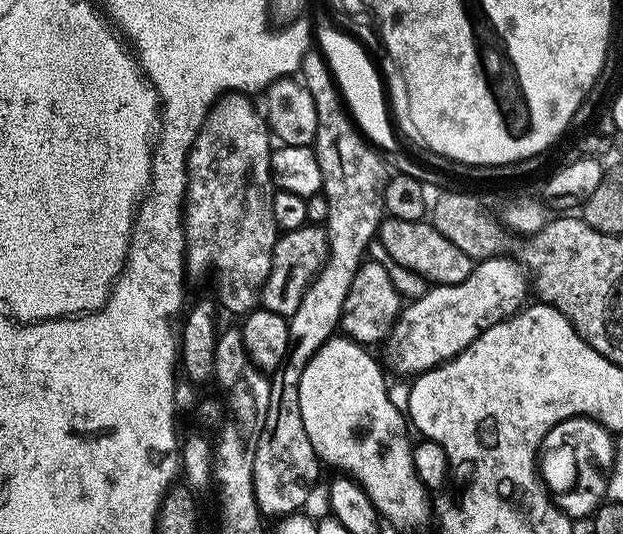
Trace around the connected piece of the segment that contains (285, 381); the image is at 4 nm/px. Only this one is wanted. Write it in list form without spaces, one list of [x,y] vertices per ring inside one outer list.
[[[311,48],[303,56],[300,81],[311,93],[316,106],[319,128],[312,149],[322,173],[320,192],[328,200],[328,220],[324,224],[328,253],[318,277],[310,281],[310,287],[304,292],[300,308],[296,308],[294,315],[288,319],[288,348],[286,359],[282,362],[286,366],[286,374],[282,374],[282,390],[278,390],[278,398],[274,398],[274,418],[266,418],[270,421],[270,438],[274,438],[274,442],[290,442],[290,446],[298,446],[298,454],[290,454],[290,458],[310,458],[314,450],[312,446],[306,446],[308,432],[304,432],[304,420],[300,420],[300,376],[308,360],[312,360],[315,352],[335,337],[339,329],[348,288],[352,288],[352,280],[362,267],[384,217],[384,192],[388,177],[388,169],[382,163],[383,155],[352,121],[346,103],[342,101],[342,91],[334,81],[330,65],[321,50]]]

